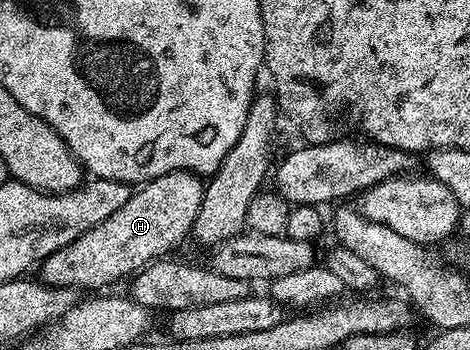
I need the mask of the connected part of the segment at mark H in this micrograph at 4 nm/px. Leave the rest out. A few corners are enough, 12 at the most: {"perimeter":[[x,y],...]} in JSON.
{"perimeter":[[169,172],[40,265],[104,290],[194,230],[203,177]]}

